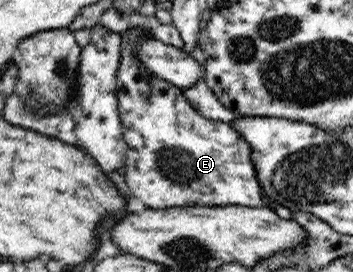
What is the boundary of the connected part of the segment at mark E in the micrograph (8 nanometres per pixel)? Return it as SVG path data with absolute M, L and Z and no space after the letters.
M139 25L134 27L127 28L122 34L122 44L121 44L121 60L118 65L117 70L117 100L118 100L118 111L119 116L121 117L122 124L122 133L129 150L127 150L126 160L124 162L125 173L124 177L127 182L127 193L131 197L139 198L141 202L144 202L149 208L152 209L164 209L171 207L227 207L227 206L239 206L239 207L253 207L263 206L263 194L264 186L261 186L259 181L259 175L257 175L257 169L255 168L255 163L253 163L253 156L251 144L244 139L241 133L237 132L235 128L232 127L230 123L217 121L209 119L208 117L201 116L195 107L187 99L187 96L184 95L182 89L179 89L174 84L171 84L169 81L161 79L159 76L156 76L155 73L149 71L143 61L138 58L136 51L138 50L138 45L147 41L148 39L155 40L153 36L153 29L145 29Z

